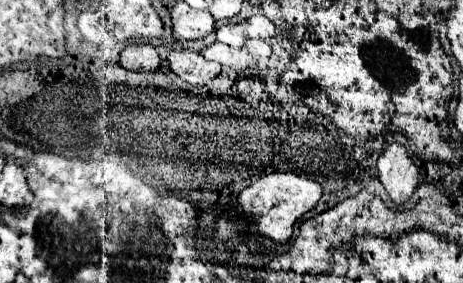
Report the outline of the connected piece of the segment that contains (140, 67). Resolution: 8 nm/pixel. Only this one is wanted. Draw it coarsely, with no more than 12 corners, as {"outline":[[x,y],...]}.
{"outline":[[130,43],[120,65],[156,71],[160,57],[150,43]]}

